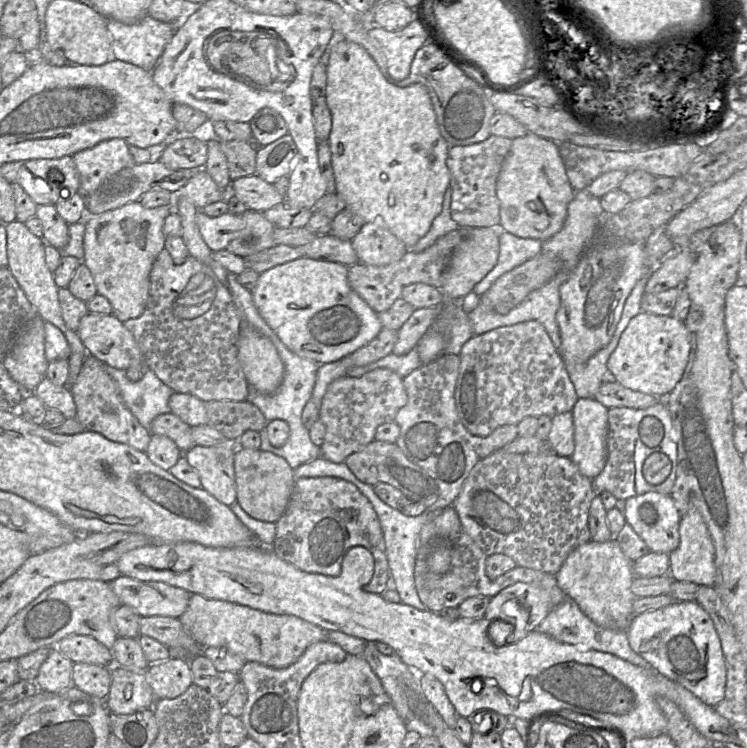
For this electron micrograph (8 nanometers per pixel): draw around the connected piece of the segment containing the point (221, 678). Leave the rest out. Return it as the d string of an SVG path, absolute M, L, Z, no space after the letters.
M202 653L188 661L192 683L206 690L224 706L239 683L239 674L217 671Z

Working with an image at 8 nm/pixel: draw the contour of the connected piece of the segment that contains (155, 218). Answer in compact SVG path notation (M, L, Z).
M135 201L79 221L85 224L82 262L90 270L98 293L109 300L113 315L122 323L141 316L146 308L150 272L157 256L165 248L163 224L172 211L174 202L145 208Z

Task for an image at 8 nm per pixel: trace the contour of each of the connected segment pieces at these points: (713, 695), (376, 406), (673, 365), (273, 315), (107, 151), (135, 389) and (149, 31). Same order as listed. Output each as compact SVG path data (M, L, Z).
M674 601L666 607L635 614L627 629L627 637L633 651L645 659L652 669L688 689L703 703L716 707L723 700L727 668L721 642L711 617L696 601Z
M378 368L360 377L343 376L334 380L327 387L319 409L319 420L325 426L321 457L333 463L344 462L349 455L375 440L377 427L394 421L407 400L403 378L387 368Z
M641 311L629 321L607 361L607 368L625 388L666 400L682 378L689 353L689 335L683 321L671 315Z
M301 257L284 264L277 265L259 274L256 286L250 292L252 293L253 302L258 313L267 323L267 325L275 332L282 343L293 353L301 358L313 361L318 365L336 362L345 356L348 356L359 348L368 344L383 329L376 313L359 295L349 286L347 280L348 267L334 262L315 260L308 257Z
M121 138L101 141L72 158L79 174L78 193L83 197L93 193L110 176L135 164L129 145Z
M105 365L105 370L118 385L126 407L144 428L149 429L157 416L170 412L168 402L173 390L150 368L138 382L132 382L127 377L126 370L109 365Z
M149 15L132 23L107 19L107 28L111 36L112 59L147 71L153 71L176 32L176 25Z

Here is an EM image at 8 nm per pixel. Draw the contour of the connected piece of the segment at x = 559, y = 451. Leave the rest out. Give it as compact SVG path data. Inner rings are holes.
M572 412L555 415L546 440L548 449L561 457L572 457L575 449Z

